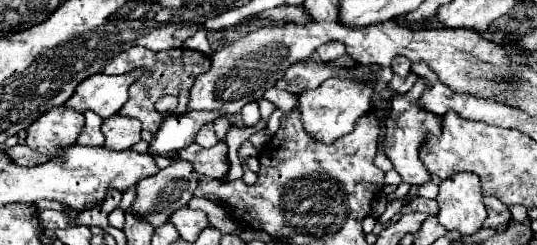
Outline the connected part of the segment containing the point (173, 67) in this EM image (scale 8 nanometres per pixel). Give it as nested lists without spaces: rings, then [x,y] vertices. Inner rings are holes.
[[[133,47],[133,49],[127,49],[125,53],[119,53],[117,57],[113,57],[113,61],[109,61],[109,65],[105,65],[105,69],[101,69],[101,73],[105,75],[123,75],[127,71],[135,71],[135,69],[147,69],[145,75],[137,77],[137,81],[129,87],[129,99],[127,103],[121,107],[121,115],[125,117],[135,117],[141,121],[141,127],[155,133],[163,121],[165,115],[157,113],[153,109],[155,101],[161,97],[161,95],[177,95],[179,97],[179,113],[185,111],[187,107],[187,101],[189,101],[189,89],[195,81],[197,75],[205,73],[211,65],[211,59],[205,55],[193,49],[187,49],[187,47],[177,47],[177,49],[167,49],[167,51],[161,51],[161,53],[155,53],[155,51],[149,51],[149,49],[141,49],[141,47]]]

